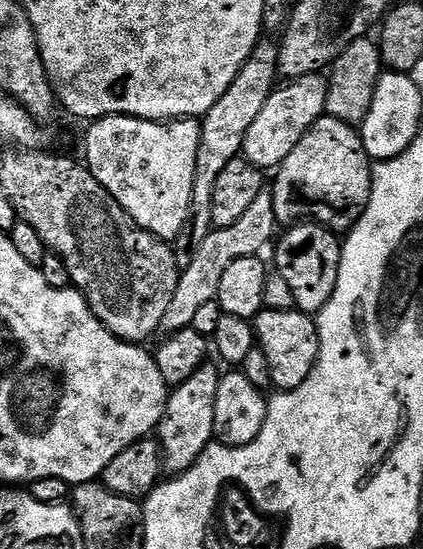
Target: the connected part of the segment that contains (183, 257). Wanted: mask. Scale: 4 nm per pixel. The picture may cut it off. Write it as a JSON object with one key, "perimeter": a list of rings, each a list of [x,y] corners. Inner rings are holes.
{"perimeter":[[[260,38],[251,56],[245,61],[243,68],[237,73],[233,85],[225,89],[221,101],[213,105],[201,119],[201,141],[197,149],[197,173],[193,177],[193,197],[189,201],[189,217],[185,225],[181,225],[181,233],[173,241],[175,259],[180,268],[187,267],[197,253],[201,241],[213,230],[211,214],[213,213],[213,185],[217,185],[217,177],[221,177],[225,165],[229,161],[240,158],[245,141],[245,133],[249,125],[253,125],[257,113],[261,113],[261,105],[271,96],[277,86],[279,70],[279,45],[273,38]],[[276,79],[276,80],[275,80]]]}

